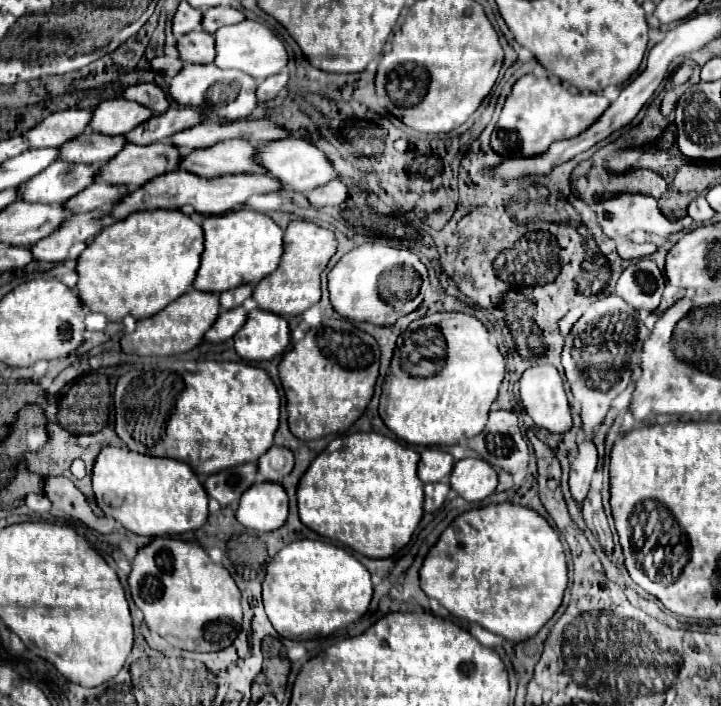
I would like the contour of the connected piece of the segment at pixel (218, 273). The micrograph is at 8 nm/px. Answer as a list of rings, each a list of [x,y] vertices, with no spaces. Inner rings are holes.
[[[233,210],[229,214],[207,216],[201,226],[205,234],[205,250],[201,254],[201,266],[193,288],[219,294],[241,284],[257,284],[257,278],[265,278],[279,266],[283,254],[283,230],[269,216],[253,210]]]

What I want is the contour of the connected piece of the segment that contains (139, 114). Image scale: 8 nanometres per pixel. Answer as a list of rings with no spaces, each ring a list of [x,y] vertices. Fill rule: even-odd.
[[[123,98],[103,100],[93,108],[93,118],[89,130],[101,134],[125,134],[133,130],[137,124],[149,120],[153,112],[137,102],[129,102]]]

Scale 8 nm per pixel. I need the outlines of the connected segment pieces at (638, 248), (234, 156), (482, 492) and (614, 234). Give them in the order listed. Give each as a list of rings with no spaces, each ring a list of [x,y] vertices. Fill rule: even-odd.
[[[623,242],[623,244],[617,246],[619,256],[621,258],[627,258],[627,260],[639,260],[639,258],[643,258],[643,256],[647,256],[647,254],[651,254],[655,250],[657,250],[657,246],[655,244],[649,244],[649,242],[645,242],[645,244]]]
[[[241,138],[217,142],[209,148],[195,148],[181,156],[179,168],[203,178],[237,172],[265,172],[253,162],[253,146]]]
[[[463,458],[453,466],[451,488],[467,502],[485,500],[497,486],[497,472],[479,458]]]
[[[629,192],[597,202],[597,222],[609,238],[627,238],[635,230],[659,236],[679,232],[679,226],[659,210],[655,198]]]

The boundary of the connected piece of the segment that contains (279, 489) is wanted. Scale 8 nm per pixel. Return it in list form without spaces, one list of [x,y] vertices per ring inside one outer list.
[[[255,482],[239,500],[235,518],[251,530],[271,532],[283,526],[287,520],[289,500],[281,484],[275,482]]]

